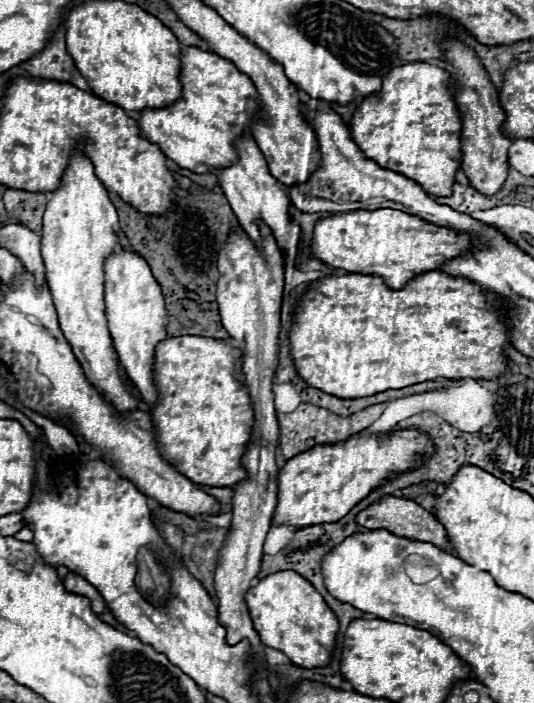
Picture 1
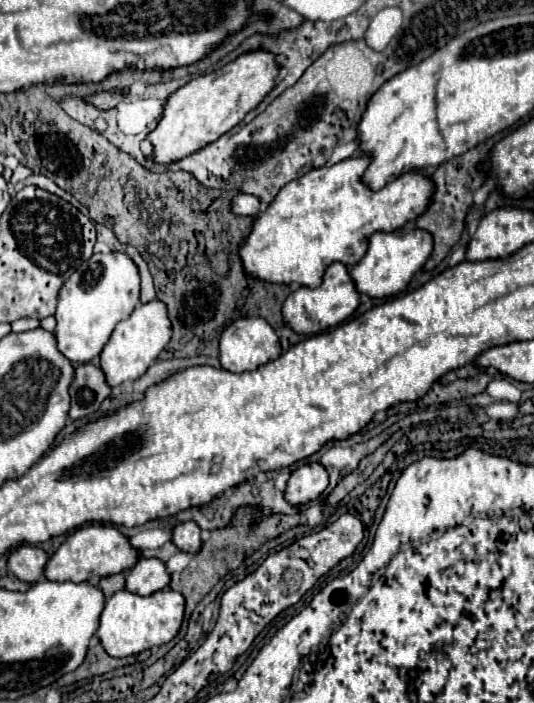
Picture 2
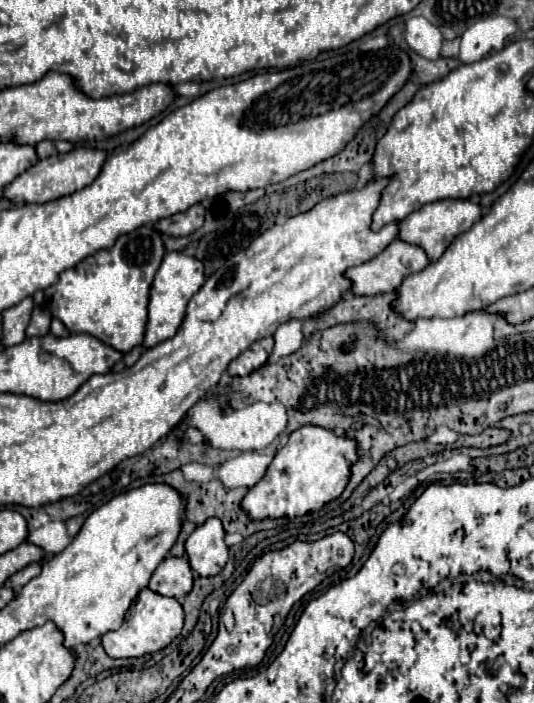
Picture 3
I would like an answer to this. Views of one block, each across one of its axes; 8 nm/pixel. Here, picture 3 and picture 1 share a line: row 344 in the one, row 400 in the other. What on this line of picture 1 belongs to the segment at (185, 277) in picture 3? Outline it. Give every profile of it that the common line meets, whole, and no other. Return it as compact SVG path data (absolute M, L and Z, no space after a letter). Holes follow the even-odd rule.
M116 250L104 262L104 302L108 330L114 340L120 364L134 382L142 400L152 406L156 400L156 386L152 380L154 348L166 338L166 308L162 290L156 284L150 266L134 250Z

